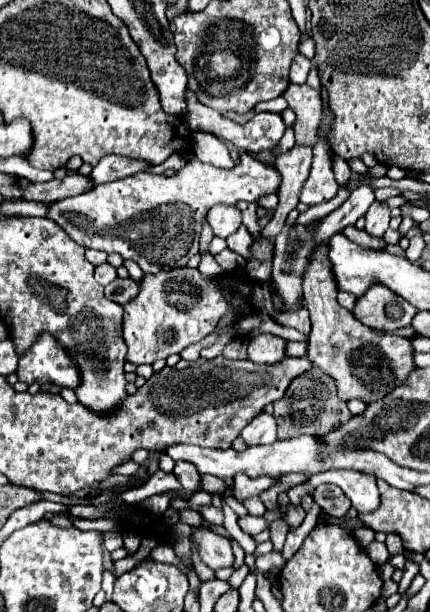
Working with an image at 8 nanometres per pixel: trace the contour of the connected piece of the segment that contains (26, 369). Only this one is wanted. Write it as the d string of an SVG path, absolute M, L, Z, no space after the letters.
M43 333L37 343L19 359L17 375L19 381L25 381L29 385L33 381L53 381L69 389L75 389L81 381L75 363L49 333Z

